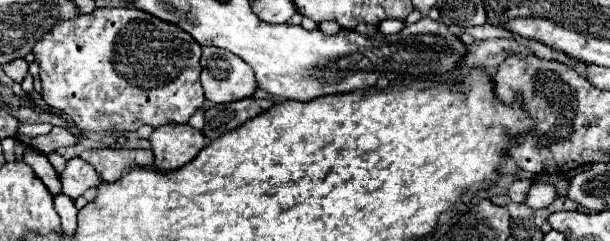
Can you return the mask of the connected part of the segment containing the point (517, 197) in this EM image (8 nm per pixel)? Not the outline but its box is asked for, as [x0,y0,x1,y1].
[508,178,532,202]

